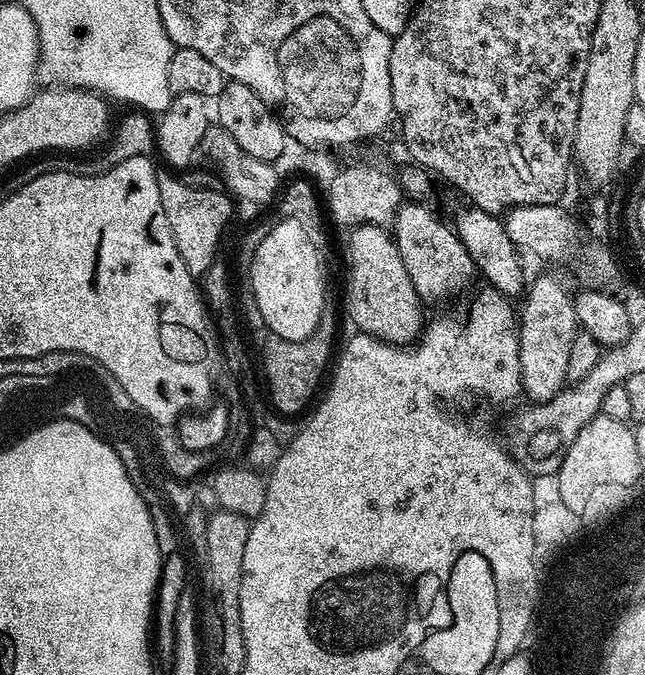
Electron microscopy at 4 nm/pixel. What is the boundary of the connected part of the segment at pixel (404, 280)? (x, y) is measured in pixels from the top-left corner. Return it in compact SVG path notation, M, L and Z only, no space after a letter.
M358 224L351 229L348 245L344 248L344 264L348 267L348 285L344 288L344 300L348 303L348 316L357 324L359 331L365 336L374 336L387 344L408 346L419 337L426 324L426 315L420 307L420 295L414 290L414 282L410 282L410 274L406 274L406 266L402 266L402 258L398 254L398 246L393 233L379 224Z

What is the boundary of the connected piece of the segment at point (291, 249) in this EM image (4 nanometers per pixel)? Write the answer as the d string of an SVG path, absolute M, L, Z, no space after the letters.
M293 218L277 219L277 224L267 229L262 244L253 255L250 275L252 275L252 296L256 299L256 308L264 319L271 335L278 340L305 340L314 334L320 325L320 315L326 303L324 297L324 268L320 265L321 249L316 246L302 224Z

